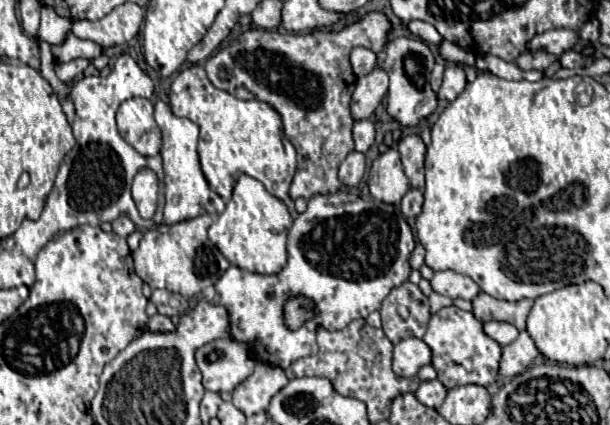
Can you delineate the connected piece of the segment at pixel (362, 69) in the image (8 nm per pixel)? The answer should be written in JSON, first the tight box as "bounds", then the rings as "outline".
{"bounds":[350,48,376,78],"outline":[[[354,48],[350,54],[350,62],[352,62],[354,74],[360,78],[372,72],[372,68],[376,66],[376,54],[368,48]]]}

